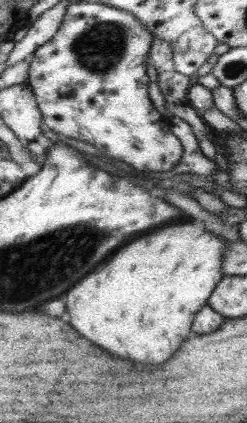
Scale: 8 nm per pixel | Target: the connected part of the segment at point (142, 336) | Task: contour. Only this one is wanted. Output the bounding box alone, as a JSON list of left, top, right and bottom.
[65,219,227,365]

